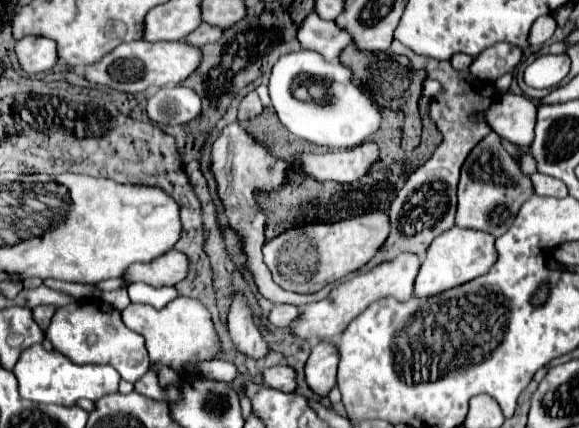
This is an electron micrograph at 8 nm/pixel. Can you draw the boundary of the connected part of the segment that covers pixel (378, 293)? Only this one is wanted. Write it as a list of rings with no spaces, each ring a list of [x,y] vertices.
[[[404,252],[404,254],[398,254],[394,260],[388,260],[388,262],[382,262],[378,266],[374,266],[366,274],[360,274],[352,280],[342,282],[340,286],[336,286],[328,294],[328,298],[324,298],[320,302],[314,302],[314,304],[308,304],[304,308],[302,316],[292,326],[292,334],[300,336],[300,338],[306,338],[306,340],[310,340],[312,336],[318,336],[320,340],[336,342],[342,336],[342,332],[348,328],[348,324],[358,314],[362,314],[372,302],[376,302],[380,298],[386,298],[386,296],[396,296],[398,300],[408,300],[412,296],[414,280],[416,280],[418,270],[420,270],[420,256]]]

